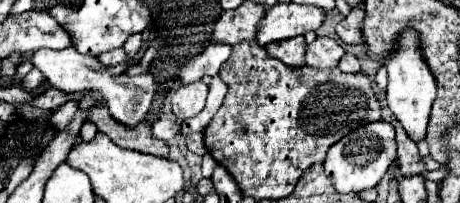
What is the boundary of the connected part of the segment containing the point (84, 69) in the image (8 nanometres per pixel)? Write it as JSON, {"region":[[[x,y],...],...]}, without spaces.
{"region":[[[74,48],[34,52],[32,64],[46,76],[46,80],[54,88],[58,88],[62,92],[78,92],[78,90],[102,92],[106,106],[110,110],[110,116],[124,126],[136,126],[138,122],[142,122],[146,118],[150,104],[152,104],[152,98],[156,94],[156,82],[154,82],[150,72],[140,74],[140,76],[126,76],[126,74],[114,76],[94,56],[84,56],[84,54],[76,52]]]}

